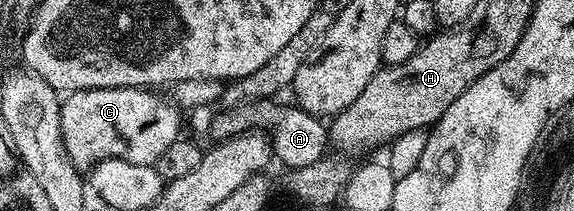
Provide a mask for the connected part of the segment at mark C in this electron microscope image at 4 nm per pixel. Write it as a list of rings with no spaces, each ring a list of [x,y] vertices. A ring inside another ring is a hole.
[[[93,88],[69,93],[60,104],[60,130],[75,168],[89,170],[108,158],[157,165],[160,154],[180,138],[183,113],[177,104],[156,93],[144,88]]]

